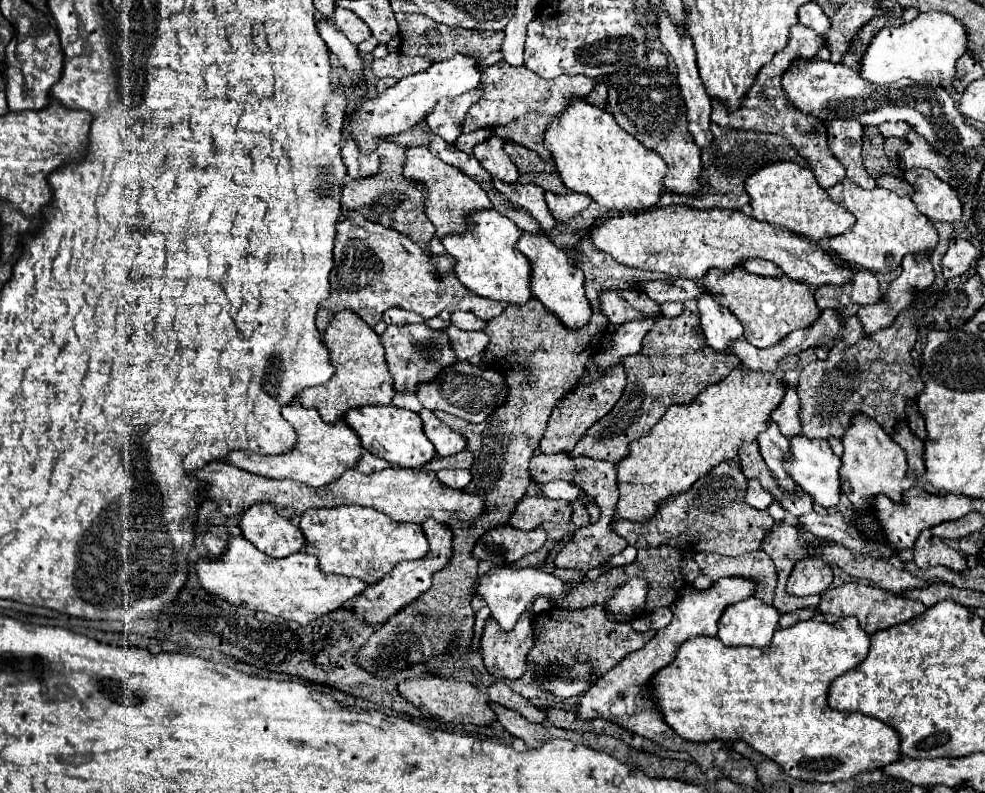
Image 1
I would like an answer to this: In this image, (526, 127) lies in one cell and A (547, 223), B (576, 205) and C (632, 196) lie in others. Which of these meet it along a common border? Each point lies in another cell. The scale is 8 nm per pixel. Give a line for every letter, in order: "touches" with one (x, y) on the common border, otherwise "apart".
A: apart
B: apart
C: touches (543, 137)

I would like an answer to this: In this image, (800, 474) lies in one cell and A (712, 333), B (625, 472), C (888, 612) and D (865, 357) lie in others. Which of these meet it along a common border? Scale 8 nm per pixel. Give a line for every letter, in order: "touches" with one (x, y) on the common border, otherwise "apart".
A: apart
B: touches (806, 492)
C: apart
D: touches (812, 438)

